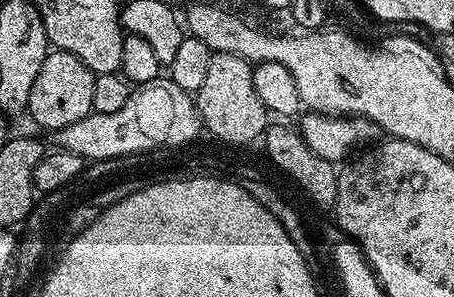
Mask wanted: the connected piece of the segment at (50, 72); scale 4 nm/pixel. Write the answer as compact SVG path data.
M52 49L33 80L33 92L29 92L27 114L43 130L58 132L77 124L77 120L86 118L93 111L93 84L96 74L91 71L77 56L64 50Z

